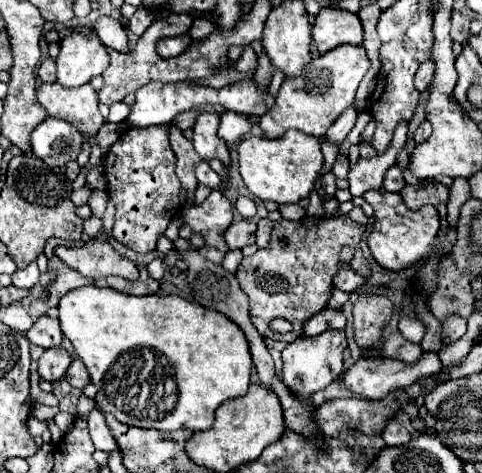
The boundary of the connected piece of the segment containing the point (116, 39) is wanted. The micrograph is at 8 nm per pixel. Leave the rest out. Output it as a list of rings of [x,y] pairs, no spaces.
[[[100,17],[94,23],[94,31],[100,35],[100,41],[106,47],[112,47],[116,51],[128,51],[128,35],[126,35],[126,29],[120,25],[118,19]]]

